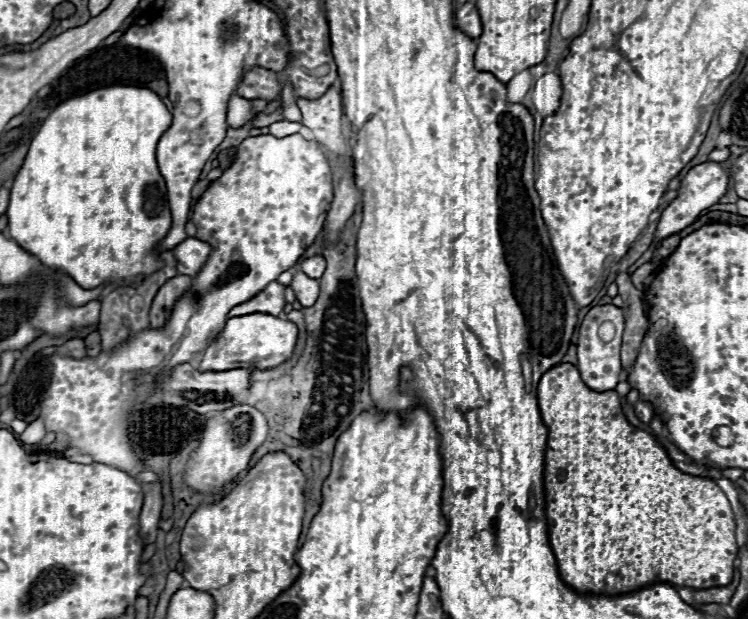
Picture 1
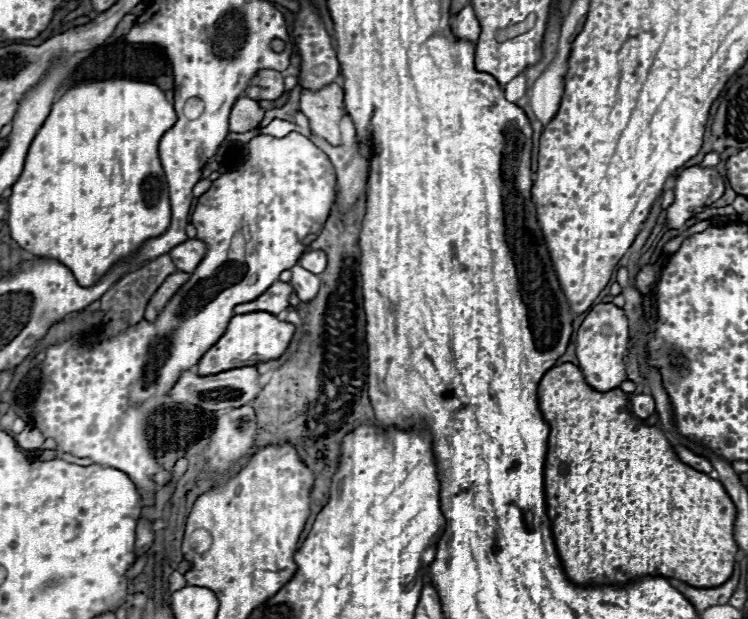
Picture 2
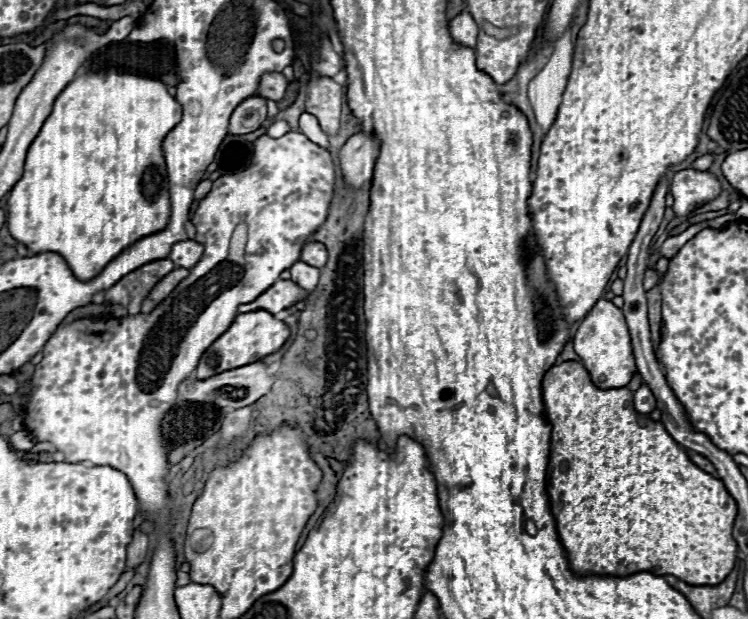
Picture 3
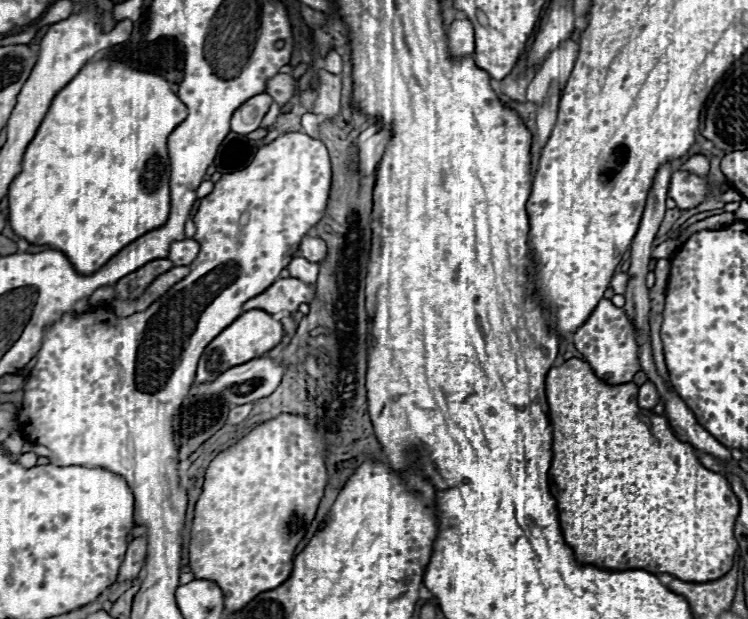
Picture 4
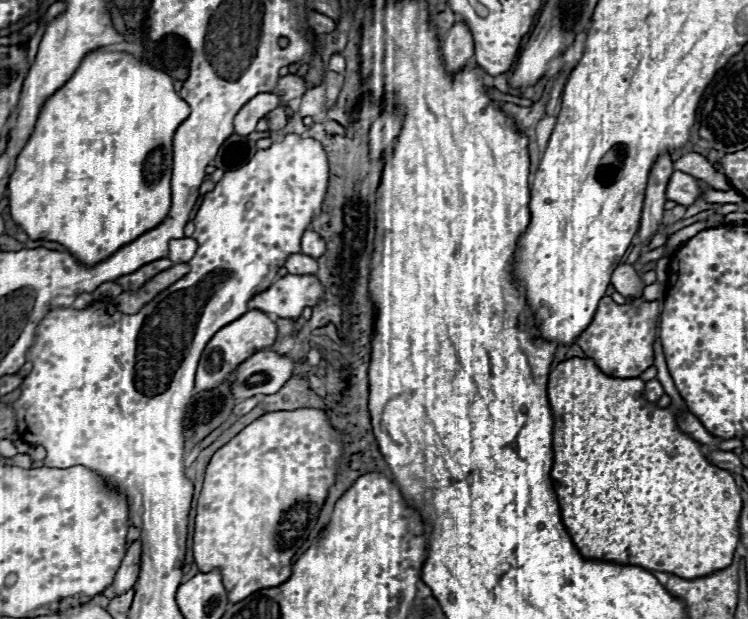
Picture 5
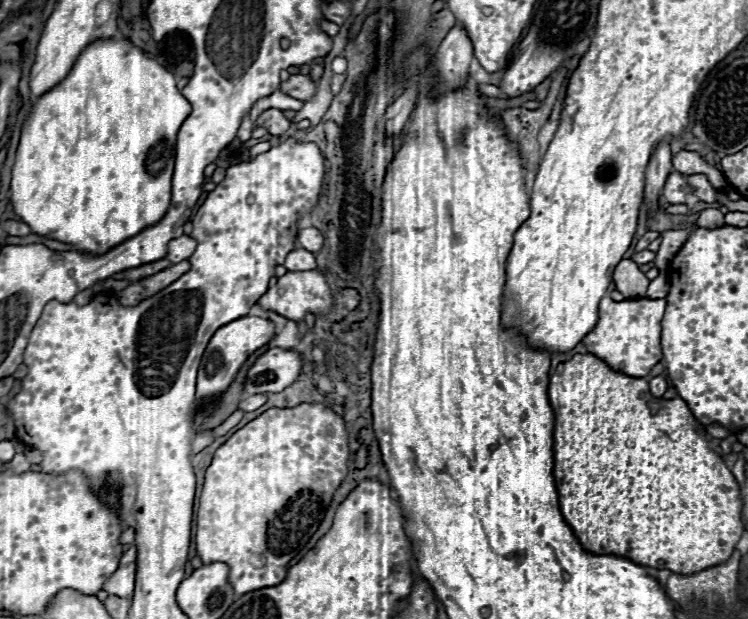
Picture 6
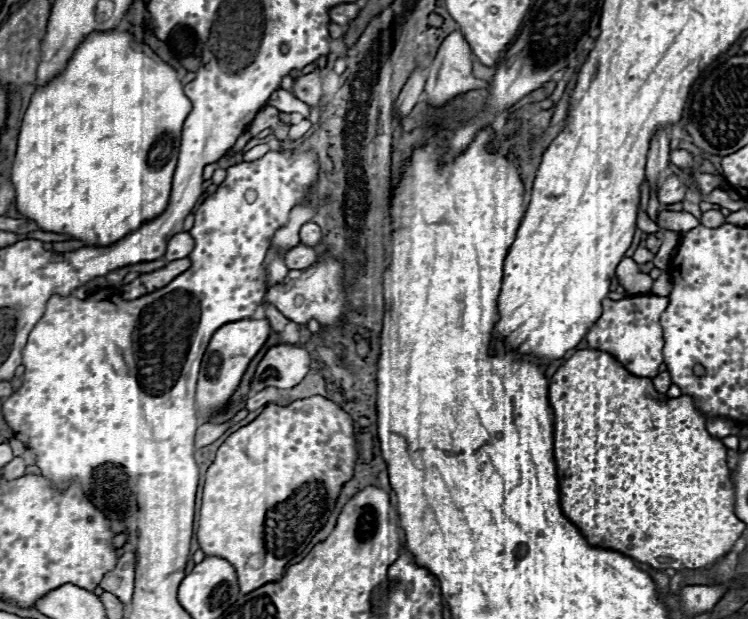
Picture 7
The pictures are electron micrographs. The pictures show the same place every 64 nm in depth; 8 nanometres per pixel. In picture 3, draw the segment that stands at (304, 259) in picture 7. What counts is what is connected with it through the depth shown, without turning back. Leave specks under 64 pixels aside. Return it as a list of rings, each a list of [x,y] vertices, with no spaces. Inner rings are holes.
[[[296,262],[290,268],[290,272],[292,272],[292,282],[300,284],[300,288],[304,288],[306,294],[312,294],[316,290],[318,280],[320,280],[320,272],[316,268],[312,268],[312,266],[304,264],[304,262]]]

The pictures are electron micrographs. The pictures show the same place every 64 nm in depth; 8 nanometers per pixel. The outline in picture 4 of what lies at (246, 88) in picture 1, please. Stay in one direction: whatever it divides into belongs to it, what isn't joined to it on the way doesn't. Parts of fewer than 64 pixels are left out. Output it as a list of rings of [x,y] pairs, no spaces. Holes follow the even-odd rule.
[[[276,74],[272,80],[266,82],[266,92],[274,98],[274,102],[282,106],[292,98],[294,86],[296,86],[296,80],[290,74]]]

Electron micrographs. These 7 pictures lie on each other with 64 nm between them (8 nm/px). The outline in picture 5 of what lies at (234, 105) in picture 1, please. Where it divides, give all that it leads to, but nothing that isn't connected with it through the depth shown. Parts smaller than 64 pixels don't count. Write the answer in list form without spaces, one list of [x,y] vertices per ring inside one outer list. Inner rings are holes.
[[[258,94],[252,100],[248,100],[234,118],[234,132],[240,136],[248,136],[256,130],[256,124],[260,118],[264,118],[268,112],[280,106],[280,100],[274,94]]]

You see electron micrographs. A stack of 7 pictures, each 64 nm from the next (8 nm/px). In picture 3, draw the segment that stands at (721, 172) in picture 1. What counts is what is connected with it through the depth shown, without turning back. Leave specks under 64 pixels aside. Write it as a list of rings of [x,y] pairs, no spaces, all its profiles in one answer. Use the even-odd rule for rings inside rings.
[[[680,170],[674,174],[672,188],[674,196],[674,214],[676,218],[686,218],[690,210],[700,208],[702,204],[718,198],[722,192],[722,186],[718,178],[712,172],[700,172],[700,170]]]

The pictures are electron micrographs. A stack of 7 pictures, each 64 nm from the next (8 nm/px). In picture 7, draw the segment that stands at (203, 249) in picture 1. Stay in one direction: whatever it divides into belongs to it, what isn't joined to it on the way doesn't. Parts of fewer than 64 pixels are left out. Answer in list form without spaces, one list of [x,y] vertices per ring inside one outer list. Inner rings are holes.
[[[180,232],[180,234],[176,234],[176,236],[170,238],[168,250],[166,250],[164,258],[168,262],[180,260],[180,258],[188,258],[192,250],[194,250],[194,238],[188,232]]]

